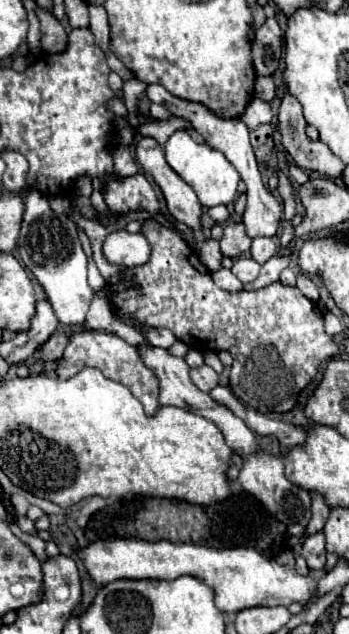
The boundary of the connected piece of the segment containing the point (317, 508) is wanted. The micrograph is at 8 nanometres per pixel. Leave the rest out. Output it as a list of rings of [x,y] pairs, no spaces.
[[[310,491],[310,497],[312,497],[312,519],[310,519],[308,527],[306,527],[306,535],[318,533],[324,527],[324,523],[328,519],[328,513],[330,513],[330,509],[326,507],[324,497],[320,493]]]

